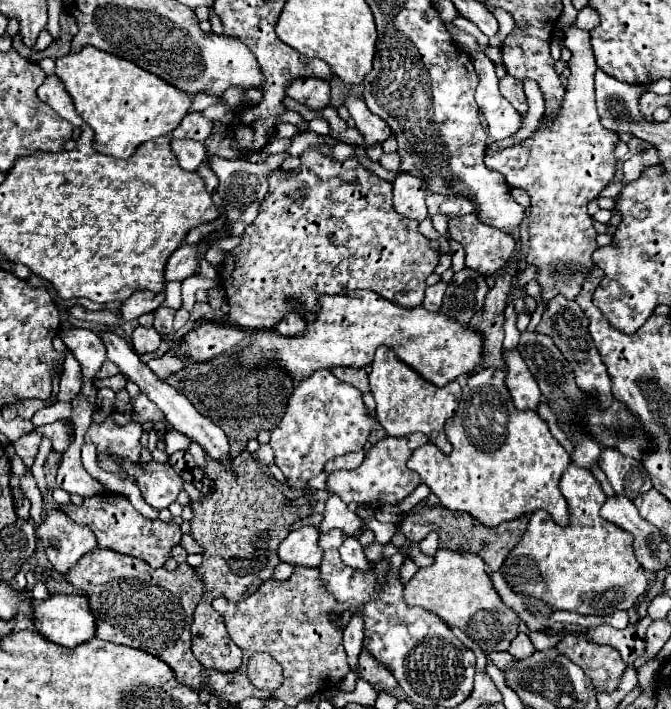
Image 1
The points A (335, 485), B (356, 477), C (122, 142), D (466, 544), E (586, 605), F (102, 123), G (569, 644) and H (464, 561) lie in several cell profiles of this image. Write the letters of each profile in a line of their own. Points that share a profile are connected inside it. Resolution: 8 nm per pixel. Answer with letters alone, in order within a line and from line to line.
A B
C F
D
E
G
H

